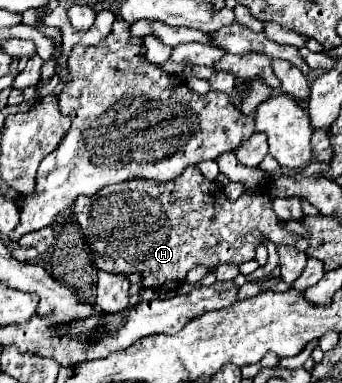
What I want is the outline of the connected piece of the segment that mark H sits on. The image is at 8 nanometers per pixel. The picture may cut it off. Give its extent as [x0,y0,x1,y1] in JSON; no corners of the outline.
[73,165,299,291]

